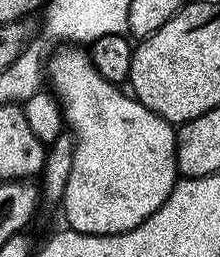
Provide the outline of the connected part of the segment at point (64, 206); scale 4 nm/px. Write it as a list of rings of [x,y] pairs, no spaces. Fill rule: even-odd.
[[[59,47],[49,57],[44,72],[53,95],[58,97],[65,127],[74,136],[72,174],[68,174],[68,186],[60,205],[60,211],[70,223],[67,225],[73,231],[93,236],[115,236],[140,226],[140,222],[149,218],[168,199],[179,179],[180,169],[174,145],[175,125],[148,110],[119,85],[108,82],[108,78],[100,78],[100,70],[92,66],[89,51],[85,47]]]

